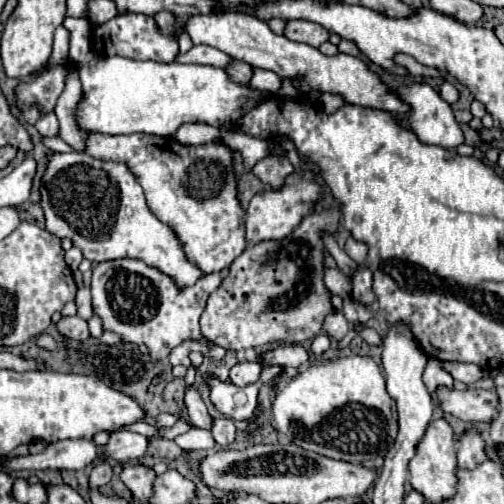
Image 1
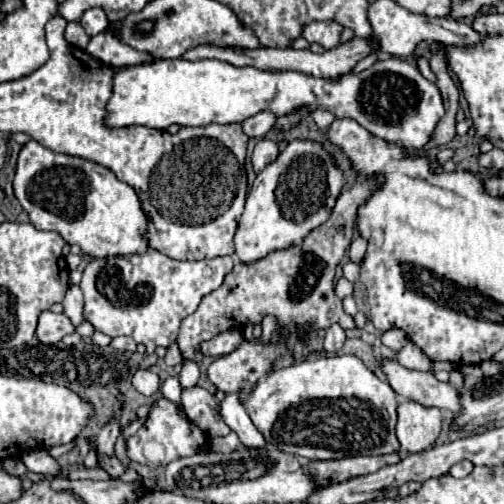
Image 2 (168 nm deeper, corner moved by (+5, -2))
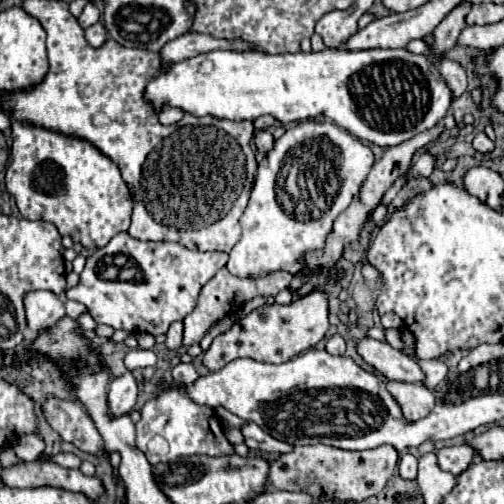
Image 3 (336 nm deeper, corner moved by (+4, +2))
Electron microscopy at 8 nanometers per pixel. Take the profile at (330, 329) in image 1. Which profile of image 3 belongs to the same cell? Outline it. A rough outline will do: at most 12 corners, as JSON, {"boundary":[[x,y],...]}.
{"boundary":[[332,336],[326,342],[326,352],[342,356],[346,342],[342,336]]}

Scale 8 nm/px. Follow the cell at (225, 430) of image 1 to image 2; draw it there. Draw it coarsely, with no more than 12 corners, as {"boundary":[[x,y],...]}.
{"boundary":[[205,388],[183,390],[187,418],[209,436],[231,428]]}

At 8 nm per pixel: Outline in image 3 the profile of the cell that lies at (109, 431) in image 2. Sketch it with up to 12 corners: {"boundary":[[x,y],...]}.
{"boundary":[[130,372],[114,378],[108,392],[114,416],[130,412],[138,394]]}

